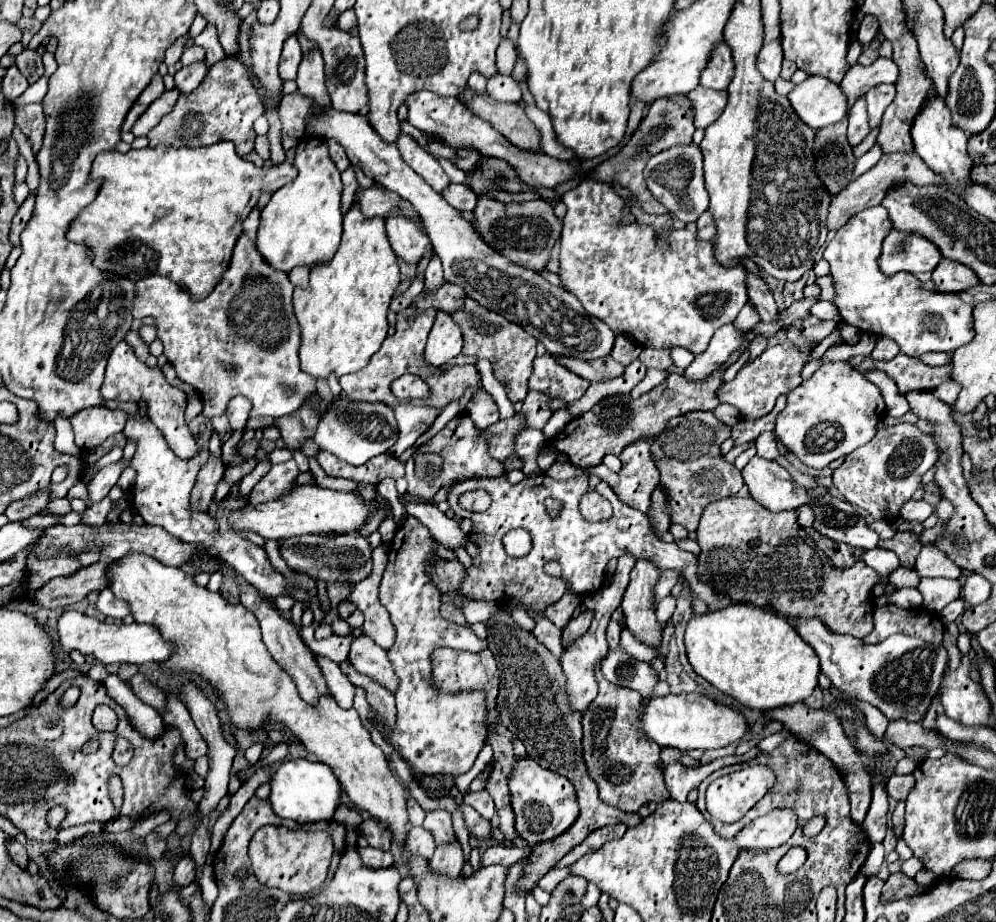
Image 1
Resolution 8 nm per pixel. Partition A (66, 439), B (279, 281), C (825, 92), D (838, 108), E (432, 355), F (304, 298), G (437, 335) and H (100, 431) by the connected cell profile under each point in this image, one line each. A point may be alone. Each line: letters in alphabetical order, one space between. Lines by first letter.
A
B
C D
E G
F
H

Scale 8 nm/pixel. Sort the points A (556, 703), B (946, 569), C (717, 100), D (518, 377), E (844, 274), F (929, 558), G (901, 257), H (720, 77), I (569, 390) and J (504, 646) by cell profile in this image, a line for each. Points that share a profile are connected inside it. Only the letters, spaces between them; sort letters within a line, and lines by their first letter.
A J
B F
C
D
E
G
H
I

